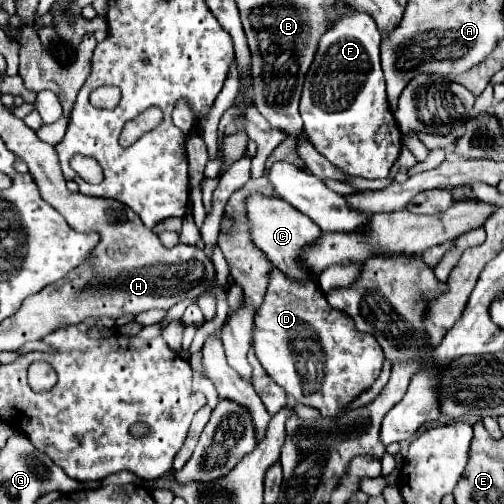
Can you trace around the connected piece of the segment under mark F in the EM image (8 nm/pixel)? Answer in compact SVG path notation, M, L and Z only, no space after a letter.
M345 2L335 6L345 16L321 36L315 60L305 76L301 118L311 144L333 166L349 176L387 178L401 150L401 132L385 96L379 64L381 34L371 16L355 12Z

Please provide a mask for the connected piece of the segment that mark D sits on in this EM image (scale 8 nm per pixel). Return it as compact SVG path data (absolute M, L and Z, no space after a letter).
M279 270L271 272L265 300L255 314L255 354L265 372L285 390L287 396L305 406L317 408L321 416L337 416L359 394L369 390L379 378L385 360L377 340L371 334L357 332L343 312L327 306L327 298L315 282L295 282Z

